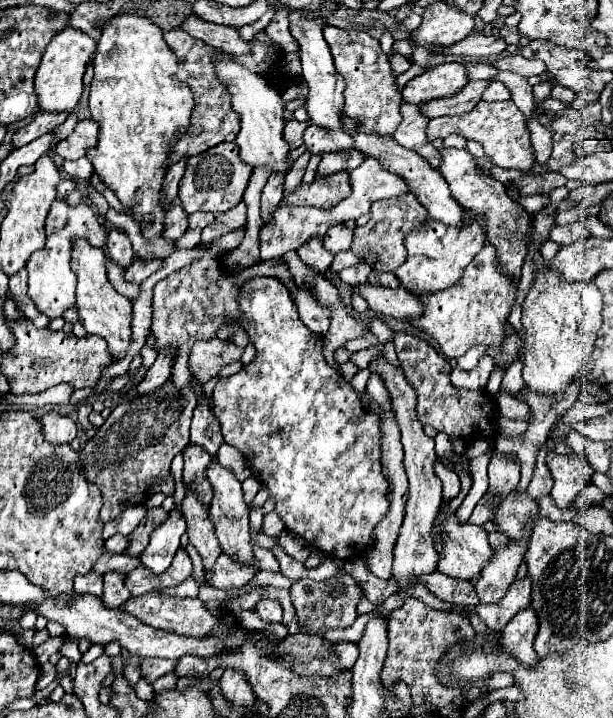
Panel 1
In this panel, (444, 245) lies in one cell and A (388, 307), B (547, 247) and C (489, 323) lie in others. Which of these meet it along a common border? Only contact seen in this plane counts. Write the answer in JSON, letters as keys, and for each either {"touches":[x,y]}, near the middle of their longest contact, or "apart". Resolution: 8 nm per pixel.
{"A":{"touches":[408,289]},"B":"apart","C":{"touches":[458,278]}}

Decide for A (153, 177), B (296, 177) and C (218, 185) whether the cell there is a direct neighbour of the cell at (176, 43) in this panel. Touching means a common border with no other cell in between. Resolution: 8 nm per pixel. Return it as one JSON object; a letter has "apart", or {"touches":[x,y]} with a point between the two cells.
{"A":{"touches":[191,94]},"B":"apart","C":{"touches":[210,148]}}

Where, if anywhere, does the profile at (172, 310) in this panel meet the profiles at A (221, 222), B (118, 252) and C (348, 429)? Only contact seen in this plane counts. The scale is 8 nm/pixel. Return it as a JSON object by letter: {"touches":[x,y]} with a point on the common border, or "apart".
{"A":{"touches":[226,234]},"B":"apart","C":{"touches":[260,276]}}

